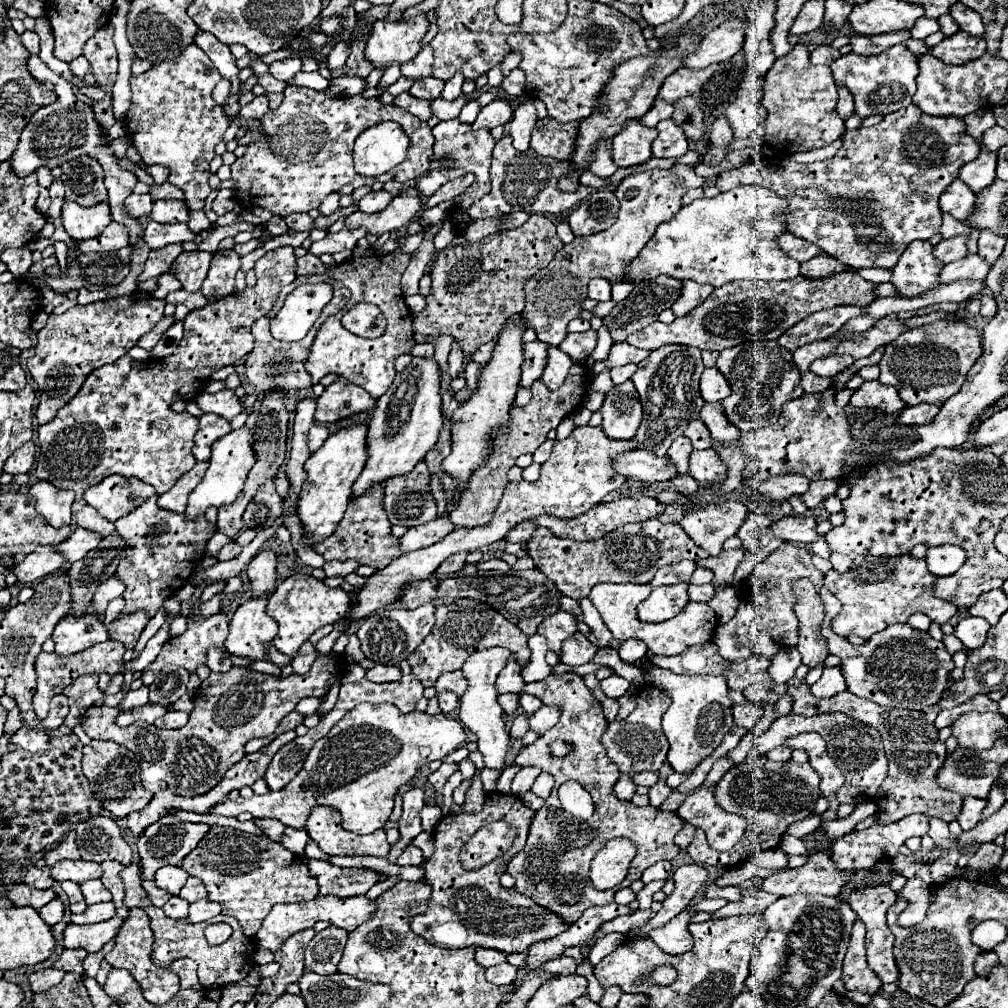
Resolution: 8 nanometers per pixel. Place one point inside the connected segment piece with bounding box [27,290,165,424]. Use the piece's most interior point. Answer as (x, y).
(70, 346)

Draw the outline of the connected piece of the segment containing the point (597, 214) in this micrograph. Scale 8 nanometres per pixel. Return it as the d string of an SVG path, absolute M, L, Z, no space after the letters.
M597 190L585 198L567 218L575 236L589 236L607 230L617 220L617 198L611 190Z

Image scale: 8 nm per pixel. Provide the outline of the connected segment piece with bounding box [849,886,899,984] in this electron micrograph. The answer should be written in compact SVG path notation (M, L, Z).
M875 886L875 888L859 888L849 896L849 906L853 908L853 912L863 920L865 928L867 928L867 936L865 936L865 948L867 948L867 964L869 968L881 978L883 984L889 982L897 982L899 972L895 966L895 958L893 958L893 934L887 928L885 922L885 912L887 908L897 900L897 894L889 888L889 886Z

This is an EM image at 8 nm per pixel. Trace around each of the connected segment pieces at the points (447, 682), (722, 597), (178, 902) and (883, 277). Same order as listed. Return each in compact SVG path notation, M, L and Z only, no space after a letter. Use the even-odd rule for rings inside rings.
M456 670L442 674L435 684L436 692L442 692L443 690L449 690L455 692L458 696L461 696L467 689L468 681L463 677L461 670Z
M717 586L715 588L715 596L709 600L709 606L717 612L719 624L725 624L725 622L729 622L735 616L737 606L739 606L739 596L729 586L721 586L721 588Z
M171 896L169 902L163 906L163 912L173 920L181 920L181 918L187 918L187 908L189 908L189 902L181 900L179 896Z
M864 268L859 269L858 273L865 280L871 281L875 284L889 282L891 279L891 271L883 268Z

